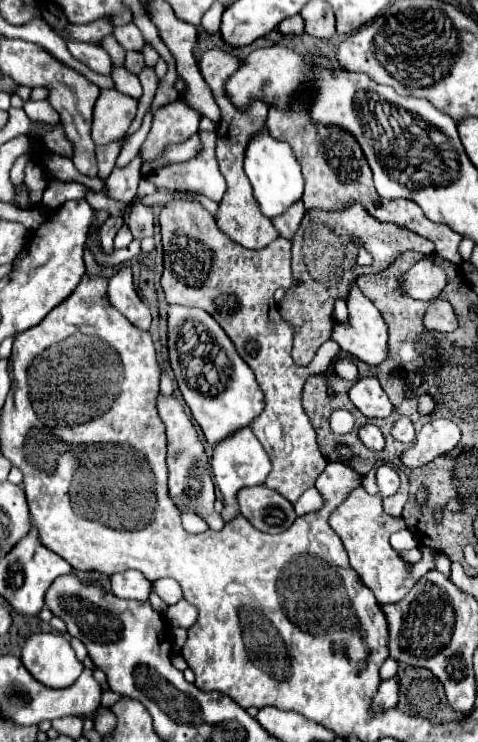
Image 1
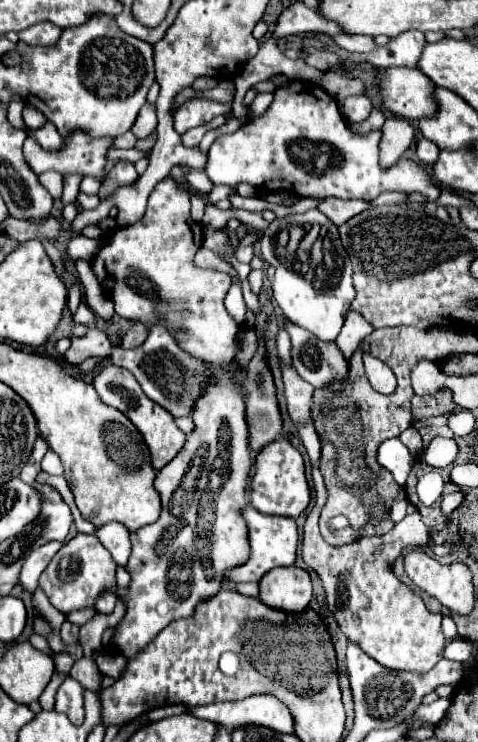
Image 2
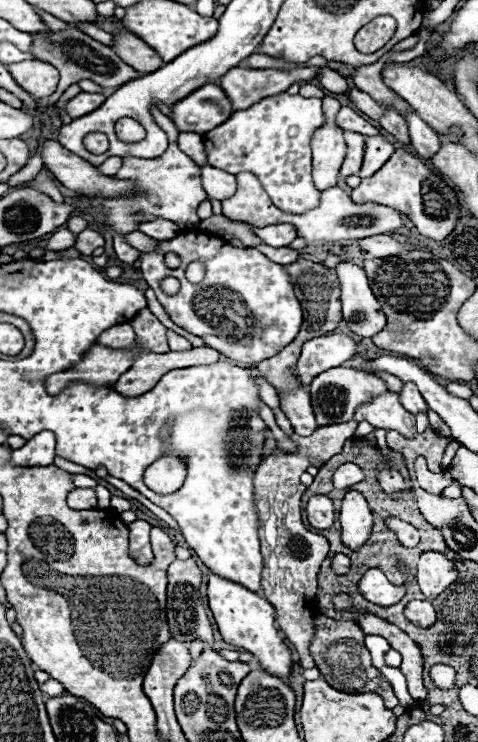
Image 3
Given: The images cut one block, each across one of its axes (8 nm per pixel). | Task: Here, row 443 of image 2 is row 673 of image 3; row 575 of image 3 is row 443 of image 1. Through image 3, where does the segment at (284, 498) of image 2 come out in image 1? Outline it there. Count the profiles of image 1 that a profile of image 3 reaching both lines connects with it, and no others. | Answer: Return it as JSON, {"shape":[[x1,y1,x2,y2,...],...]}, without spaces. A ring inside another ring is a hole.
{"shape":[[180,304,168,306,168,360,182,398,190,406,190,412,210,446,218,444,234,430,252,424,262,412,262,392,252,370,242,362,220,324,210,318,206,310],[186,318,194,318,194,322,186,322],[178,322,182,322,180,334]]}

